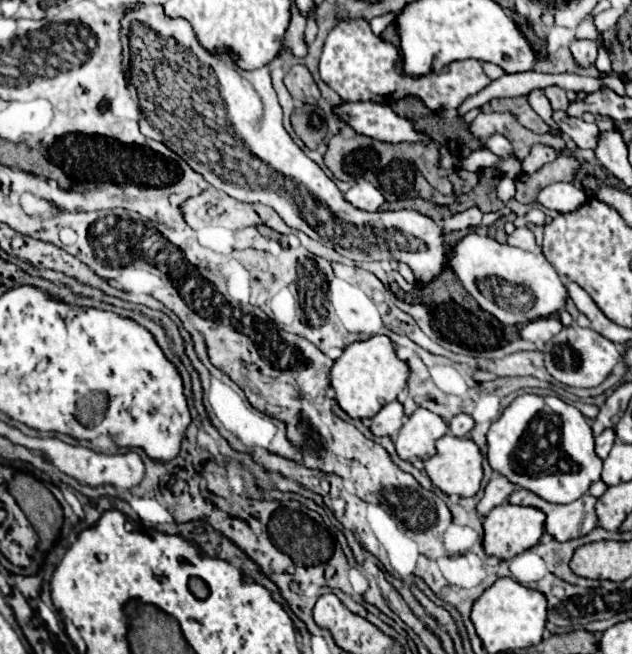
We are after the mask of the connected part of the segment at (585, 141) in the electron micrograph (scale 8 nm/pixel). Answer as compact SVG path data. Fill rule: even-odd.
M554 111L552 119L568 137L576 141L580 149L596 149L600 133L602 133L596 123L586 123L582 119L570 117L566 111Z

